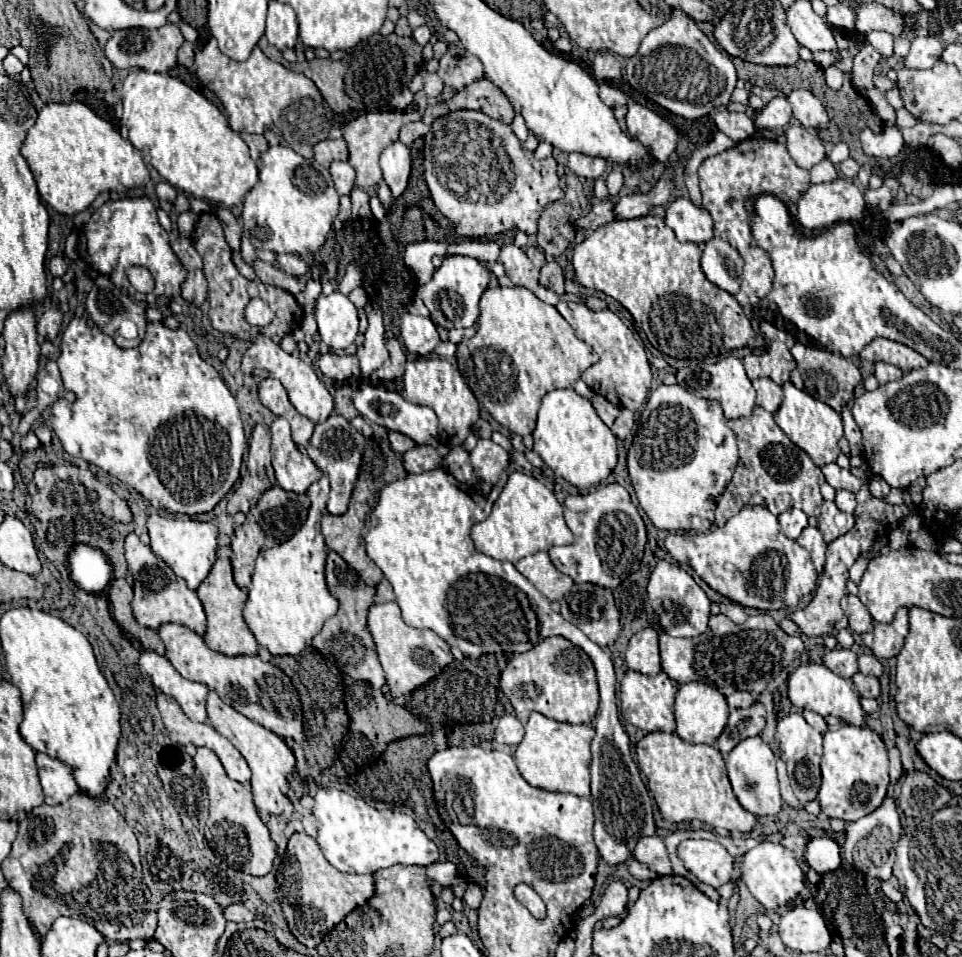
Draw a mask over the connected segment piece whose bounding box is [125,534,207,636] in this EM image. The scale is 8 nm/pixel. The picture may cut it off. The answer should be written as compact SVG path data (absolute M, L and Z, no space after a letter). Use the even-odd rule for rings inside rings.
M129 534L125 540L125 558L129 564L129 572L135 578L133 590L135 590L135 598L133 598L133 614L137 618L137 622L141 622L141 626L149 626L153 630L159 630L161 624L165 622L173 622L173 624L183 624L189 630L197 632L199 636L205 634L205 612L203 606L197 598L197 594L193 590L187 588L187 584L175 576L175 572L163 562L159 560L149 546L145 546L135 534Z

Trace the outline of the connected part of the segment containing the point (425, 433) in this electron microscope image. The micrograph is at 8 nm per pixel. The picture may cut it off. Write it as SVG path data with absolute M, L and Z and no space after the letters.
M361 386L353 398L355 408L359 410L359 414L375 424L385 426L387 430L395 430L401 432L409 438L413 438L417 444L437 444L439 438L439 426L437 426L437 416L431 408L427 406L419 406L413 402L407 402L405 398L401 398L397 392L389 392L385 388L375 388L375 386Z

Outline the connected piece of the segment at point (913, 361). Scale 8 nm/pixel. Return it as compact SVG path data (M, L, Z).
M875 338L873 342L869 342L863 350L861 350L861 360L869 360L869 362L887 362L893 364L905 372L915 370L915 368L925 368L929 362L917 354L915 350L907 348L905 344L887 340L887 338Z

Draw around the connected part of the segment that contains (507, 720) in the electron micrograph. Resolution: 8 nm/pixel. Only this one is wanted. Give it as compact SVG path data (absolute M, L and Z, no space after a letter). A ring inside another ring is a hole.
M511 714L501 716L499 724L495 728L495 740L499 744L507 744L507 746L519 744L523 740L523 724Z

